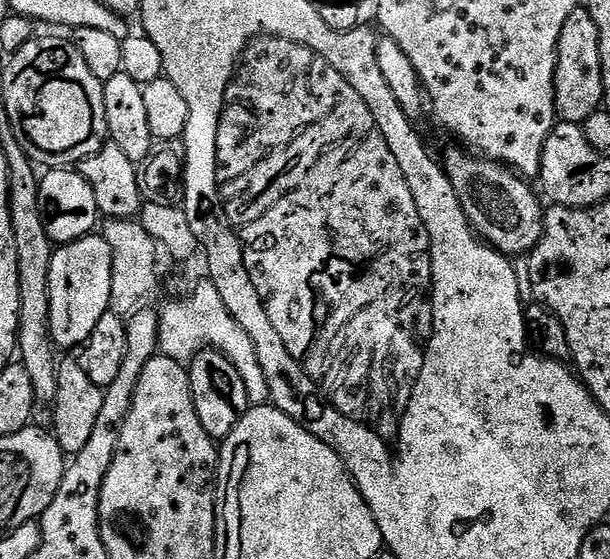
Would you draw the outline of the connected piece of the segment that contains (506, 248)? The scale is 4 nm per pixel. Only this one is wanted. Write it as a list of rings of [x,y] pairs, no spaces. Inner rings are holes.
[[[457,147],[446,153],[443,166],[473,230],[503,255],[528,256],[545,232],[545,211],[538,192],[533,192],[529,188],[532,186],[516,171]]]

